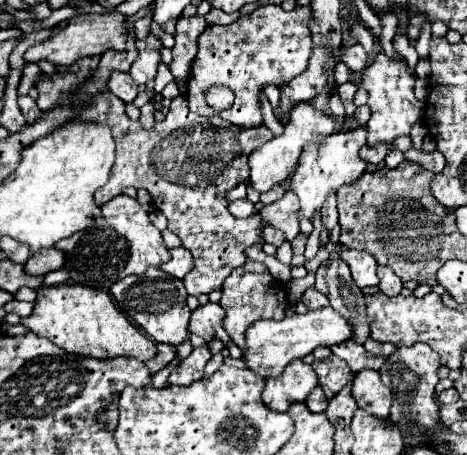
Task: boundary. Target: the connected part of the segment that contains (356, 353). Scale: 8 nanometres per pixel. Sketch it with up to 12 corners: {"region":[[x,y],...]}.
{"region":[[353,340],[331,346],[331,352],[347,362],[351,372],[379,370],[383,356],[367,354]]}

